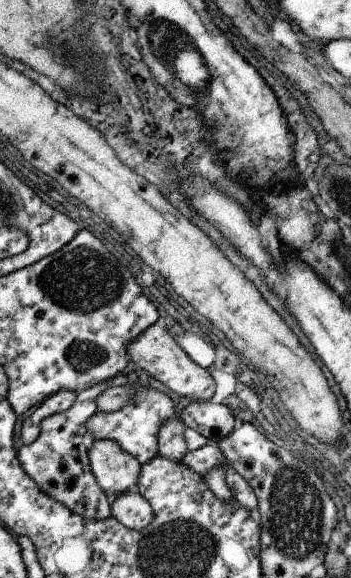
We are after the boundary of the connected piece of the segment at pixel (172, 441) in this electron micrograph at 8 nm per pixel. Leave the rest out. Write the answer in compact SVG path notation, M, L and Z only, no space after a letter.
M179 413L174 417L170 417L158 433L158 451L162 457L172 459L172 461L181 461L186 453L187 448L186 439L184 439L184 431L187 426L181 419Z

